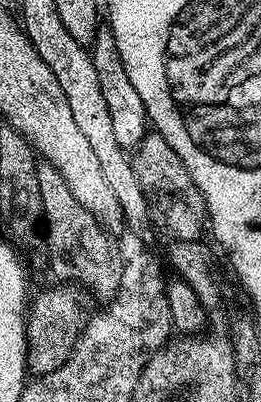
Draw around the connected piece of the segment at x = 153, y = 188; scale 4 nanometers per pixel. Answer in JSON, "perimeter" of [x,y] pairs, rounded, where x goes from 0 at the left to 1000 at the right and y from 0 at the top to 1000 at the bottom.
{"perimeter":[[[602,331],[567,333],[529,361],[525,373],[498,388],[502,418],[525,435],[525,460],[540,460],[540,480],[556,480],[556,500],[571,500],[579,550],[644,585],[644,597],[693,595],[759,597],[793,555],[793,512],[778,498],[770,470],[724,440],[724,420],[663,381],[663,361],[632,351]]]}

